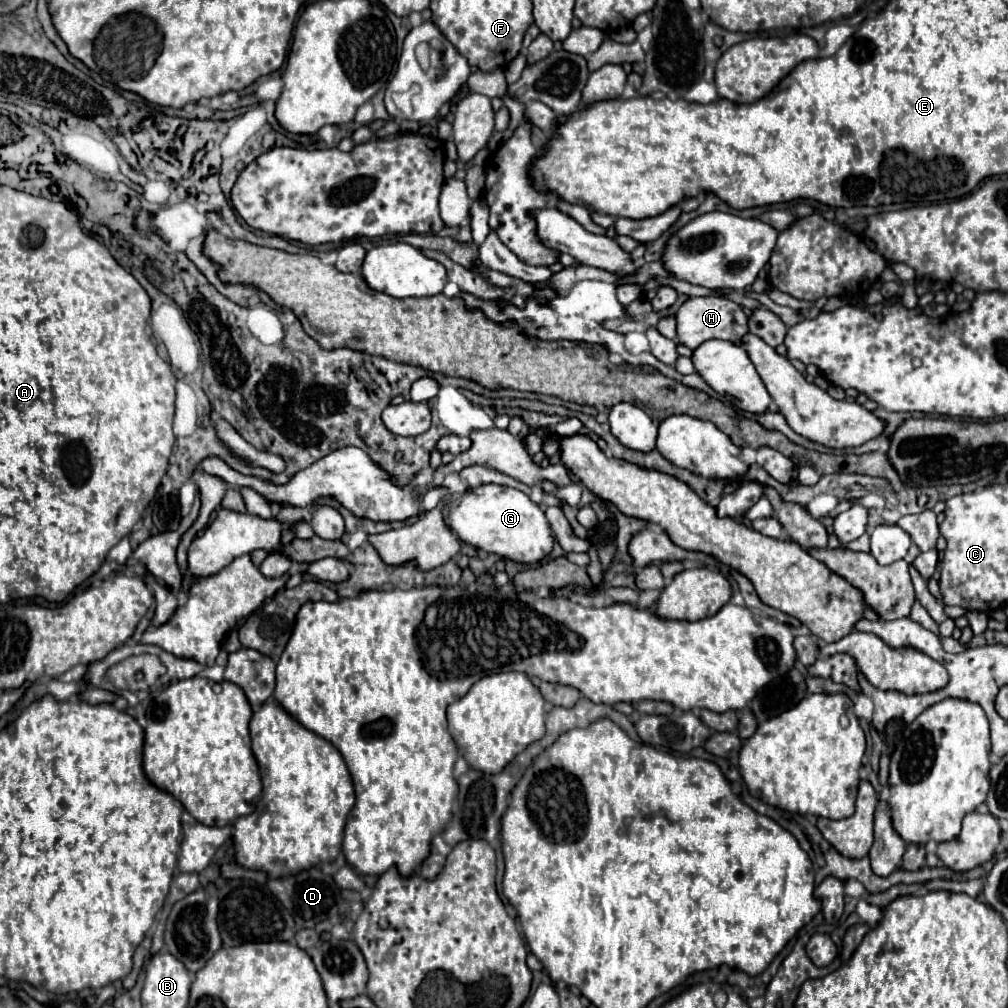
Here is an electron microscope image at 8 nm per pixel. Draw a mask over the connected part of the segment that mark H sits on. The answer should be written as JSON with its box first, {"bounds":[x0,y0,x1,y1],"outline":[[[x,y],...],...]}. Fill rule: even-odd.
{"bounds":[675,297,749,349],"outline":[[[691,297],[679,307],[675,319],[677,319],[677,343],[689,349],[697,349],[701,343],[709,339],[723,339],[739,345],[743,335],[749,333],[749,317],[745,315],[743,307],[723,297]]]}

